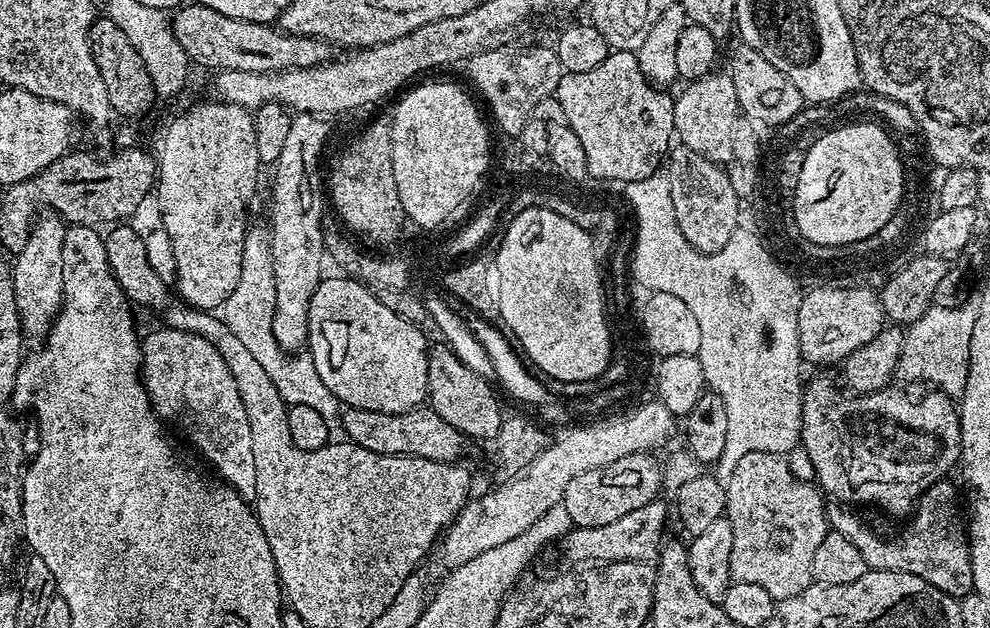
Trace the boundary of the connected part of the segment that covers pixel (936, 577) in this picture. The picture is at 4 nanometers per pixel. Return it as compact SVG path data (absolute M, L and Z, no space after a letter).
M948 478L939 480L925 490L914 509L914 515L907 521L909 524L901 530L900 540L875 532L856 513L859 511L855 507L839 502L827 505L829 529L850 538L850 542L858 546L862 558L866 558L869 569L914 574L930 582L930 586L938 586L938 590L946 594L963 598L974 589L974 566L968 545L966 516L961 501L960 504L956 501L956 488L950 481Z

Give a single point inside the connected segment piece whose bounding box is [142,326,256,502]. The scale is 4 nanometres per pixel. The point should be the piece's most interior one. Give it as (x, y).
(188, 383)

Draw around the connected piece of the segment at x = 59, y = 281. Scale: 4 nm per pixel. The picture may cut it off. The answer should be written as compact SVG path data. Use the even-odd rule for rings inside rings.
M55 214L44 215L33 223L22 250L11 261L14 302L18 306L21 333L27 339L29 336L32 340L41 339L40 341L53 331L56 318L62 311L64 303L62 246L68 233L68 228L61 217Z

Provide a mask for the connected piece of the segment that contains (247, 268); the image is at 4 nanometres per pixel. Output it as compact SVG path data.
M253 223L249 227L242 246L242 275L234 294L226 298L222 306L222 318L238 334L239 340L250 350L251 356L270 374L270 382L278 386L278 394L285 404L291 406L311 406L329 422L335 421L342 411L340 399L332 393L330 386L322 382L318 370L314 368L311 355L289 354L282 351L272 333L272 323L276 310L276 279L272 273L270 259L270 232L267 227Z

